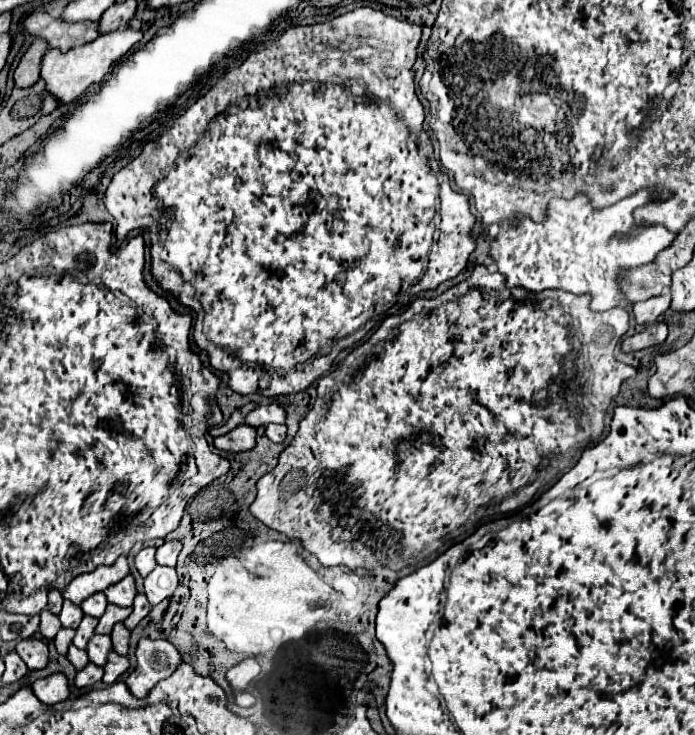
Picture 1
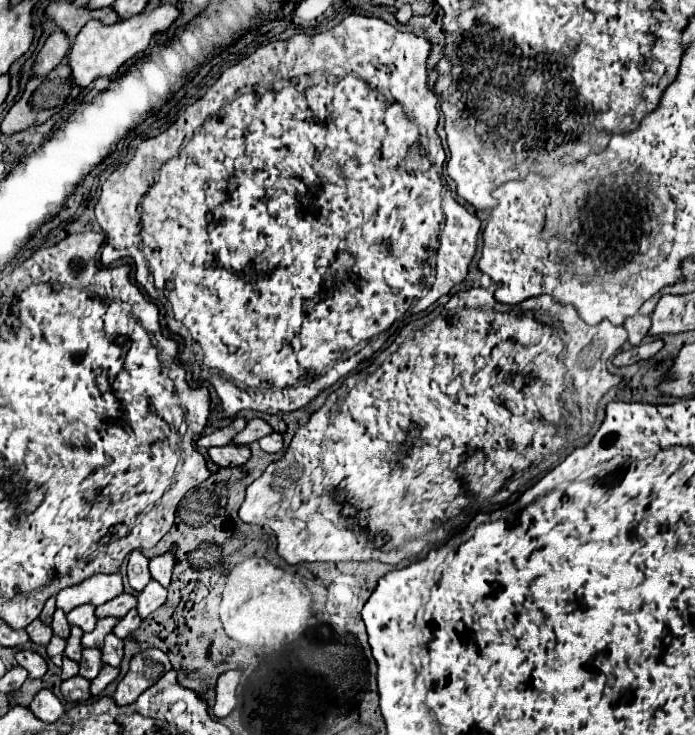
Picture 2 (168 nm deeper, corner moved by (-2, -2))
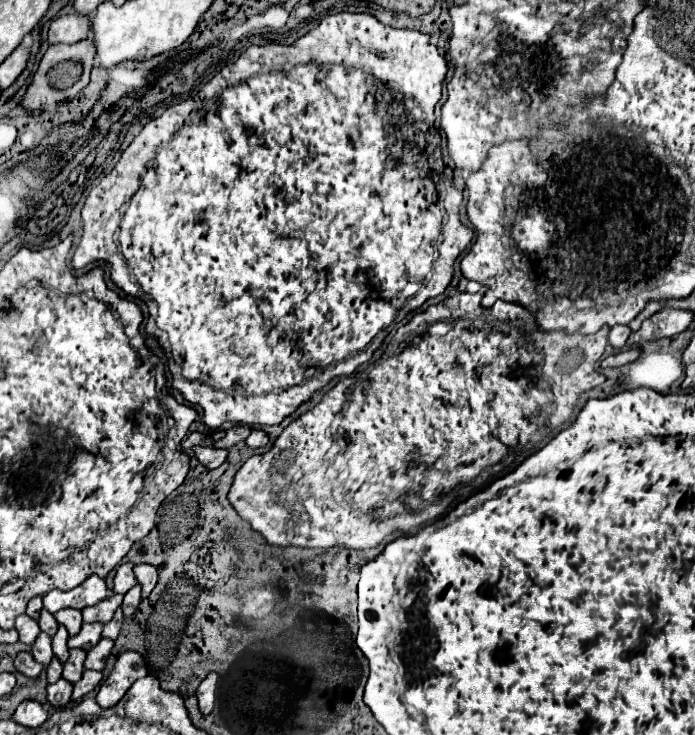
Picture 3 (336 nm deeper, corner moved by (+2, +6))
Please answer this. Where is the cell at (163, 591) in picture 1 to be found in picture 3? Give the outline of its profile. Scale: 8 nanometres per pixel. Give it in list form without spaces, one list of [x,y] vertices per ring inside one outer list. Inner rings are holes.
[[[134,586],[132,590],[128,590],[126,594],[124,594],[124,602],[122,602],[122,612],[124,612],[124,616],[132,616],[134,614],[134,610],[138,608],[138,604],[140,604],[140,586]]]

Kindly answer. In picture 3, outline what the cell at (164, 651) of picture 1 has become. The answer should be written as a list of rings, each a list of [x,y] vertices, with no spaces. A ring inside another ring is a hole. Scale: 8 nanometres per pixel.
[[[124,652],[112,672],[108,674],[106,680],[100,682],[100,690],[96,694],[96,702],[100,708],[112,708],[118,704],[118,700],[128,692],[128,688],[138,680],[148,674],[148,666],[144,658],[138,652]]]

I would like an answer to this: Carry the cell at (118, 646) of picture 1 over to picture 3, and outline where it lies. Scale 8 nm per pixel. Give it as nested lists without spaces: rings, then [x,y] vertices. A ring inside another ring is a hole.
[[[102,638],[102,640],[96,644],[96,648],[92,648],[92,650],[88,652],[88,656],[86,656],[86,660],[84,660],[84,668],[86,668],[86,670],[102,670],[102,668],[104,668],[104,662],[106,662],[110,650],[112,650],[112,646],[114,646],[112,640]]]

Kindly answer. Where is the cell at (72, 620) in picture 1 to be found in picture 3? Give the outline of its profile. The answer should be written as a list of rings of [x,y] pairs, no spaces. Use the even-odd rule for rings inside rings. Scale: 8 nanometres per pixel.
[[[42,610],[40,618],[38,618],[38,626],[40,626],[40,630],[46,632],[48,636],[54,636],[56,630],[58,630],[58,622],[56,622],[54,616],[52,616],[50,612],[46,612],[46,610]]]

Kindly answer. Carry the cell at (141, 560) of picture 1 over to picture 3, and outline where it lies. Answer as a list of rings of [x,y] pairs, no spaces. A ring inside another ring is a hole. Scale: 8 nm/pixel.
[[[134,564],[118,566],[116,576],[114,576],[114,588],[112,588],[114,594],[126,594],[132,586],[136,586],[136,578],[134,578],[132,568],[134,568]]]

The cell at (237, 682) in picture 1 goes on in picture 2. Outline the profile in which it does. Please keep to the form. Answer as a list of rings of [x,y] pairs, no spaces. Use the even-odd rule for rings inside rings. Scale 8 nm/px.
[[[228,670],[218,678],[216,684],[216,704],[214,704],[214,716],[224,718],[228,716],[236,706],[238,706],[238,698],[236,698],[236,686],[242,678],[242,670]]]

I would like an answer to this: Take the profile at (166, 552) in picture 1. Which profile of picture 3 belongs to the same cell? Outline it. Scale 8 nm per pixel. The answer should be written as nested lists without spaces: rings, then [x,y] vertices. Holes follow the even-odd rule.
[[[138,564],[138,566],[134,566],[134,576],[136,576],[138,584],[142,586],[142,598],[146,598],[158,582],[158,570],[150,564]]]

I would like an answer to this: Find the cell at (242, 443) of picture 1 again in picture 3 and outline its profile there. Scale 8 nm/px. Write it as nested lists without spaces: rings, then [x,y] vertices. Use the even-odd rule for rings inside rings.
[[[196,446],[196,448],[192,448],[192,452],[198,458],[198,462],[208,470],[218,468],[228,456],[228,450],[218,450],[218,448],[210,448],[210,446]]]

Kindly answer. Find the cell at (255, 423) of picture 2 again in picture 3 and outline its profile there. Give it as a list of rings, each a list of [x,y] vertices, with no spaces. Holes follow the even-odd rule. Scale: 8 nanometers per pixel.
[[[236,424],[236,426],[228,428],[226,434],[224,434],[224,438],[220,438],[218,442],[214,442],[214,446],[216,446],[216,448],[224,448],[224,450],[228,450],[228,448],[232,448],[234,444],[246,440],[250,432],[252,432],[252,430],[250,430],[248,426],[244,426],[244,424]]]

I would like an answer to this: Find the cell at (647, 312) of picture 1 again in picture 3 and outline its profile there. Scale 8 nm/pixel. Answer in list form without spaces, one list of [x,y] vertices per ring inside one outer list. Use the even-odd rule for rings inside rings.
[[[624,324],[614,326],[614,328],[610,330],[610,334],[608,334],[608,344],[610,344],[612,348],[624,348],[628,336],[630,336],[630,328],[628,328],[628,326],[624,326]]]

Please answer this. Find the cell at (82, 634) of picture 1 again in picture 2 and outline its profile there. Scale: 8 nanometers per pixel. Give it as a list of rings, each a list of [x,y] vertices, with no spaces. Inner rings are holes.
[[[72,626],[72,632],[70,632],[70,636],[68,636],[68,646],[66,646],[66,650],[64,650],[64,654],[68,656],[68,658],[72,658],[72,660],[80,660],[80,656],[82,656],[82,634],[84,632],[80,632],[80,628],[76,628],[76,626]]]

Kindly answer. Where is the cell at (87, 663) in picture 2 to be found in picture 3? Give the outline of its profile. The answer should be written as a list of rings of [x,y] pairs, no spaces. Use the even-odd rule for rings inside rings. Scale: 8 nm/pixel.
[[[76,648],[76,650],[70,650],[70,656],[68,660],[64,662],[64,672],[62,672],[62,678],[68,680],[68,682],[78,682],[82,672],[84,672],[84,658],[86,658],[86,652]]]

